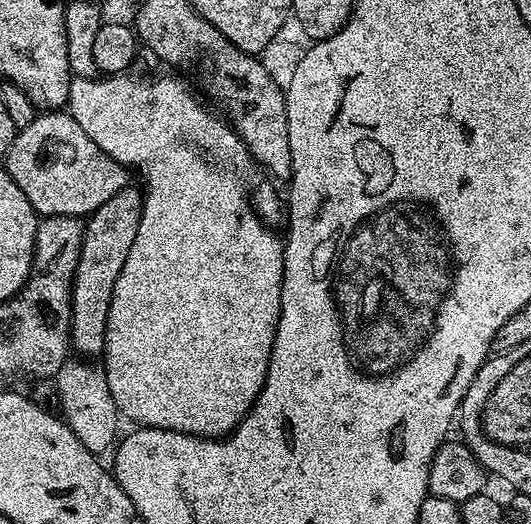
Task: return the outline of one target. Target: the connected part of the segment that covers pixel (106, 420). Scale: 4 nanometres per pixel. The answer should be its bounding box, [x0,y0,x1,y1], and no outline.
[55,358,121,456]

